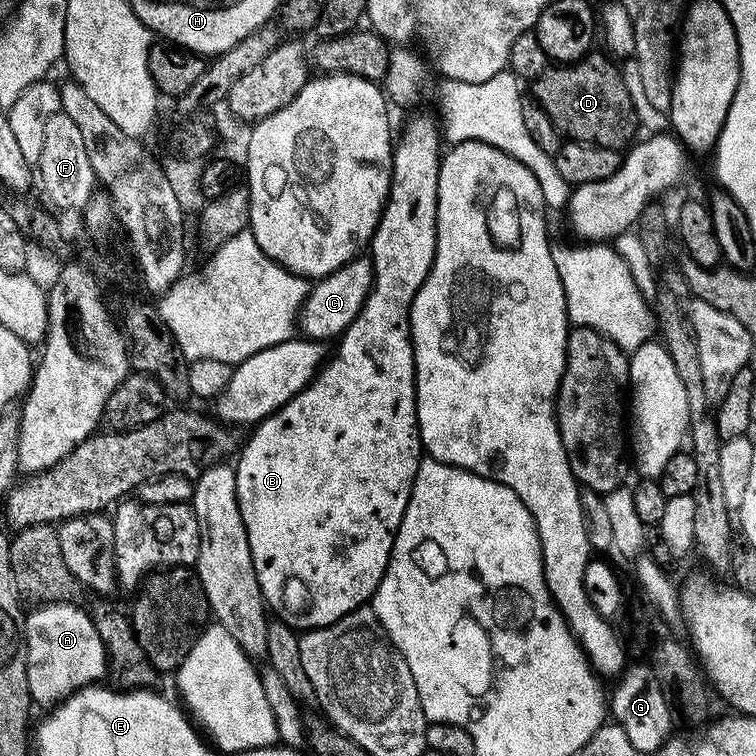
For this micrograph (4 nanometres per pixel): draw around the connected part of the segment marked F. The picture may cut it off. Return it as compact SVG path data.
M62 111L54 114L54 118L46 122L42 158L38 165L38 184L44 187L53 209L83 210L92 201L98 188L96 175L90 166L90 157L86 154L86 146L82 142L82 133L78 131L78 125L71 118L66 118L66 114Z

